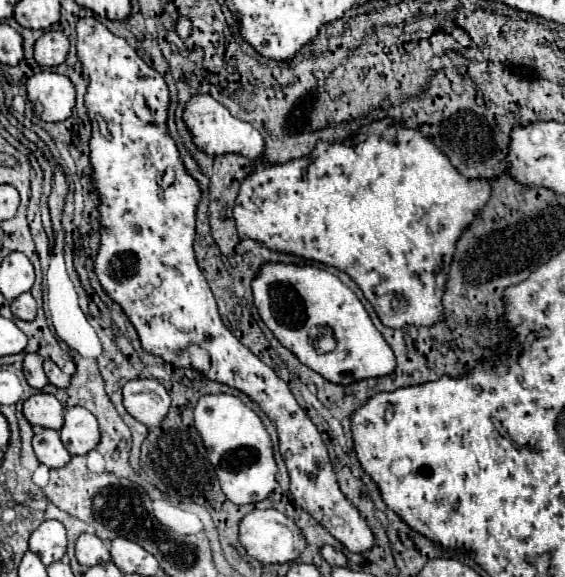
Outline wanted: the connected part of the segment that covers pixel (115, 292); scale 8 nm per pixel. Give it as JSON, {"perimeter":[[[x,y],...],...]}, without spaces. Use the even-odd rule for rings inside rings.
{"perimeter":[[[82,18],[76,24],[76,54],[88,82],[84,104],[92,122],[90,138],[92,184],[100,200],[98,204],[100,226],[106,228],[100,232],[100,248],[94,260],[94,272],[98,276],[98,282],[102,284],[104,292],[116,304],[120,304],[120,308],[136,328],[142,348],[146,352],[156,354],[174,366],[190,368],[188,346],[190,344],[202,346],[210,358],[210,370],[206,378],[244,392],[274,422],[280,438],[280,454],[290,474],[290,494],[294,502],[302,510],[306,510],[314,520],[318,520],[350,552],[358,554],[370,550],[374,546],[374,534],[368,528],[366,520],[360,516],[358,508],[352,506],[352,502],[348,502],[348,498],[340,492],[334,468],[328,458],[328,450],[316,426],[304,414],[304,410],[292,396],[288,384],[280,380],[276,372],[270,366],[266,366],[258,356],[254,356],[246,346],[242,346],[238,338],[234,338],[234,334],[220,320],[214,294],[196,264],[192,248],[200,188],[198,182],[186,172],[184,164],[180,162],[176,144],[166,128],[170,96],[164,78],[156,70],[152,70],[136,54],[136,50],[128,46],[124,38],[112,34],[96,18]]]}

